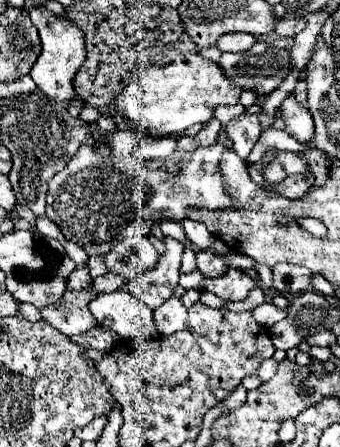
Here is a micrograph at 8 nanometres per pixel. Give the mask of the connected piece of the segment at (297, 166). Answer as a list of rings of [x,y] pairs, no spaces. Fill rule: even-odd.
[[[268,151],[268,153],[266,153],[266,163],[272,161],[272,159],[280,159],[280,161],[284,163],[284,169],[286,169],[288,175],[292,175],[292,173],[304,173],[304,171],[308,169],[308,167],[304,165],[304,161],[302,161],[296,153],[288,153],[288,151],[272,153],[272,151]]]

